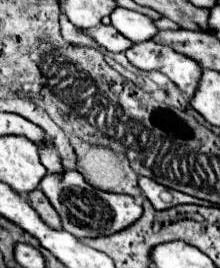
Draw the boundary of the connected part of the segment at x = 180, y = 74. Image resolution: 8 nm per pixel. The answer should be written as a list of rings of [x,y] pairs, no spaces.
[[[154,40],[134,44],[126,50],[126,58],[140,70],[158,70],[166,74],[188,98],[192,98],[192,92],[196,92],[202,68],[194,60],[188,60],[188,56],[174,52],[170,46]]]

